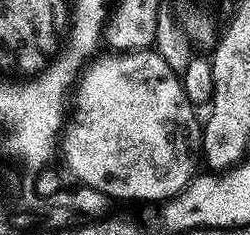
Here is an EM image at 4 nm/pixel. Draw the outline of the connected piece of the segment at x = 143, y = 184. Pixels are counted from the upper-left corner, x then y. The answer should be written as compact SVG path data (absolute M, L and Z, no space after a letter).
M153 49L128 50L125 52L107 52L102 54L94 63L87 65L81 71L76 85L72 90L72 100L74 96L74 107L69 107L68 117L60 130L60 158L66 161L66 166L70 169L70 174L83 186L91 186L92 189L98 189L104 192L109 198L119 200L119 198L131 198L134 202L158 202L165 203L174 195L181 193L196 174L194 169L194 154L196 158L196 126L194 130L194 112L196 106L190 102L186 94L186 87L183 79L168 64L164 62L161 56Z

